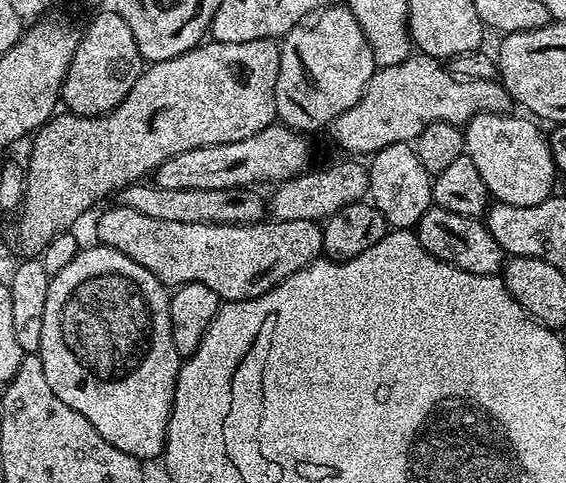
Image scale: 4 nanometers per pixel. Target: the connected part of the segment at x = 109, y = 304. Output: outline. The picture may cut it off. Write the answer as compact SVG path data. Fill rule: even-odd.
M103 245L95 246L85 246L76 254L74 261L70 261L70 265L62 269L62 273L52 276L50 293L46 293L46 317L42 321L42 345L38 354L42 369L46 369L46 381L50 384L50 389L54 389L54 393L58 393L58 397L62 397L62 401L66 401L70 409L82 413L82 417L86 417L86 421L90 421L90 425L94 425L101 437L114 445L114 449L122 449L122 453L130 453L135 459L147 461L155 455L157 458L164 454L164 438L168 435L168 422L172 416L172 402L182 362L180 350L174 345L172 336L168 304L170 291L158 281L158 277L154 277L154 273L150 273L150 269L142 269L142 265L138 265L138 261L130 261L126 253L118 253L118 249Z

